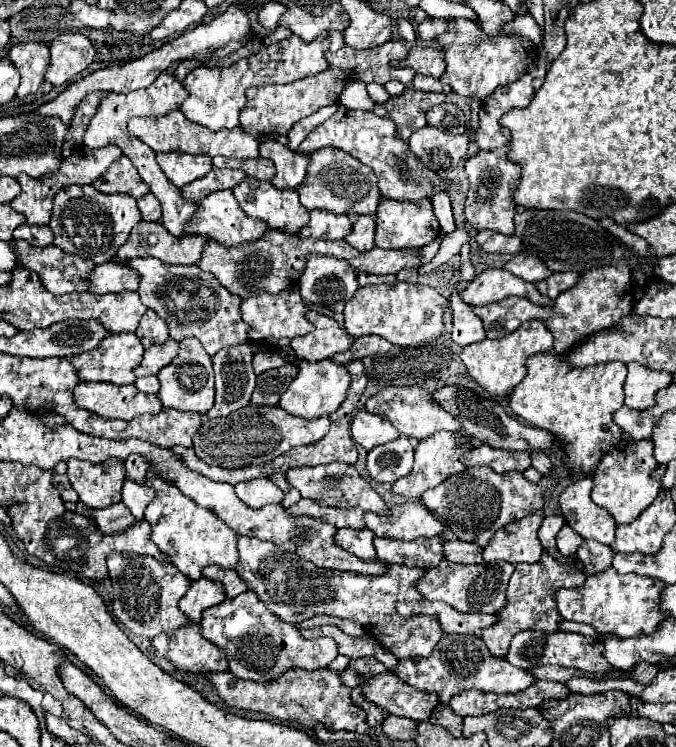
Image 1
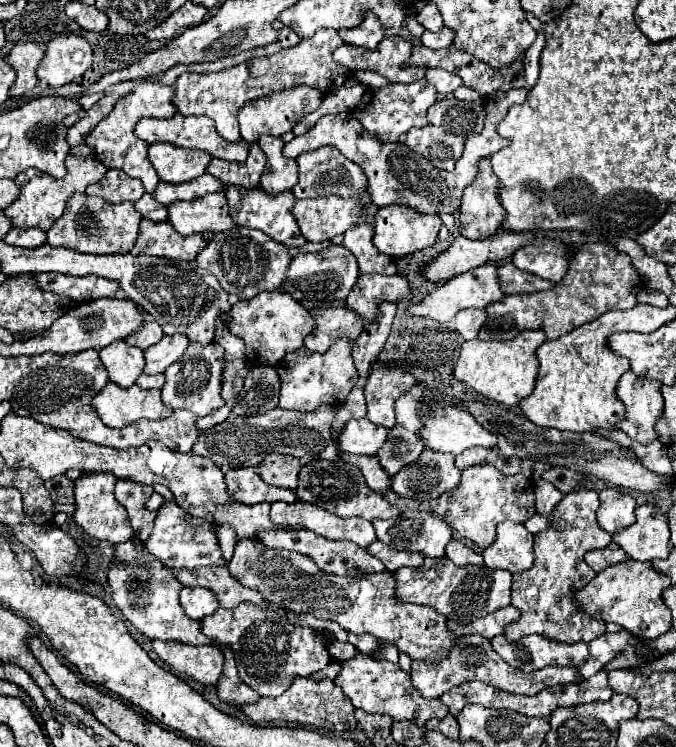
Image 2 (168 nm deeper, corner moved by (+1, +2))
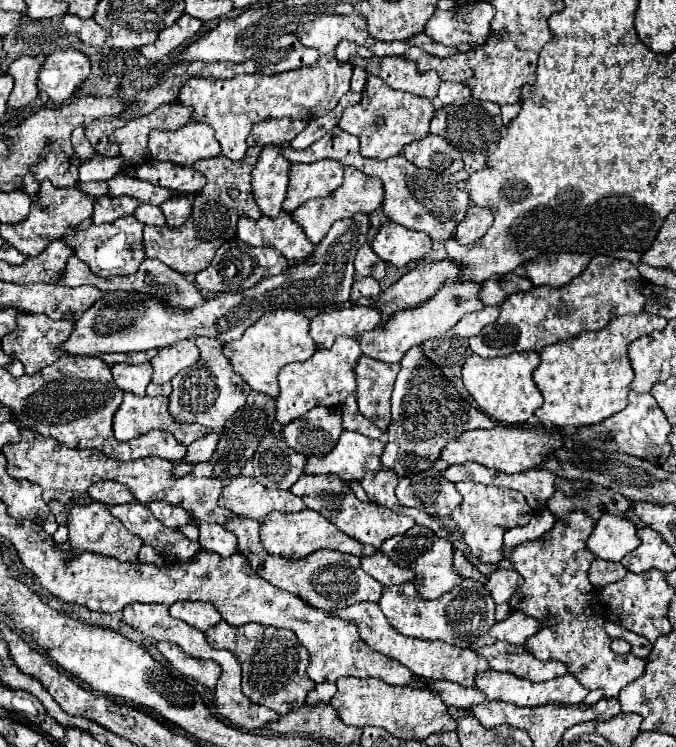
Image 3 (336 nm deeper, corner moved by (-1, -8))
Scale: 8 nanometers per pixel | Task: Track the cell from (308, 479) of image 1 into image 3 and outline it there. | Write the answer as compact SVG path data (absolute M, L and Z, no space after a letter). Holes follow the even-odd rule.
M301 475L299 481L291 487L293 495L301 497L307 509L313 509L321 515L325 515L325 519L329 519L337 529L341 529L343 533L347 533L349 537L361 541L361 543L369 543L373 547L381 547L381 543L393 535L401 535L405 533L409 527L415 525L415 521L411 517L405 515L397 515L391 509L385 509L377 503L363 503L355 497L355 493L351 491L351 487L347 487L347 483L343 483L343 479L339 475Z

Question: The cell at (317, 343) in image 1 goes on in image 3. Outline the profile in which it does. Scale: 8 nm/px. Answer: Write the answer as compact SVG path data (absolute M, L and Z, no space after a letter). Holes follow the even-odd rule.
M345 307L331 313L321 313L311 319L311 337L319 349L329 349L335 337L353 337L375 329L381 323L381 315L373 307Z

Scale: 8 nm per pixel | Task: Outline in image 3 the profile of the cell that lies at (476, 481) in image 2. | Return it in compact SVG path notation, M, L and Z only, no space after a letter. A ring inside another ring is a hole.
M459 481L455 487L463 497L461 505L455 507L455 511L449 515L451 521L455 523L455 531L461 535L469 551L481 563L499 563L503 559L503 533L507 529L529 523L533 509L527 505L525 497L515 489L491 487L473 481Z

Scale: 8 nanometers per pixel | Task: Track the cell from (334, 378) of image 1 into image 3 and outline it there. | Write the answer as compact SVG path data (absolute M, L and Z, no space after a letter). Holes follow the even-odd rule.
M339 337L331 349L319 349L315 355L301 363L289 363L279 373L279 397L277 397L277 421L287 425L317 405L323 407L341 407L347 395L355 393L355 365L361 357L361 347L355 339Z

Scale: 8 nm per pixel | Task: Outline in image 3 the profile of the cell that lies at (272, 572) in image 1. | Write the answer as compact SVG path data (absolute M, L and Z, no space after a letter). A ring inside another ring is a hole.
M361 601L361 603L355 603L355 605L349 605L349 607L343 607L343 613L329 613L329 615L335 615L343 621L349 621L349 623L355 623L359 627L359 635L361 639L373 647L375 651L387 655L387 657L393 657L397 661L401 661L411 673L415 675L421 675L425 679L443 679L443 681L453 681L453 683L461 683L461 685L475 685L473 679L475 679L475 673L479 671L485 671L489 665L487 661L471 651L471 649L461 649L461 647L455 647L455 645L447 645L443 641L423 641L423 639L417 639L417 637L407 637L407 635L401 635L397 633L391 623L387 621L387 617L383 615L383 611L379 609L377 603L373 601Z

